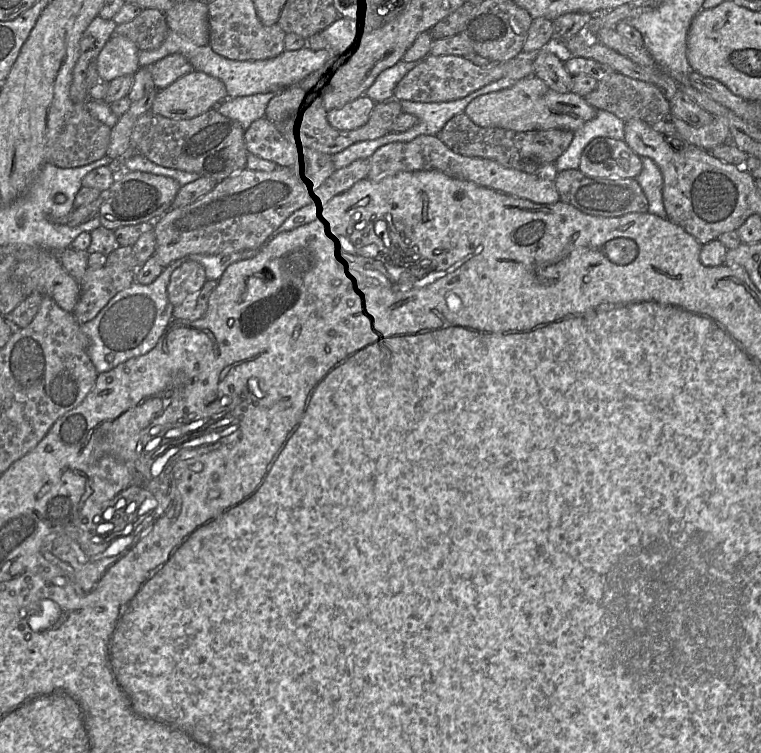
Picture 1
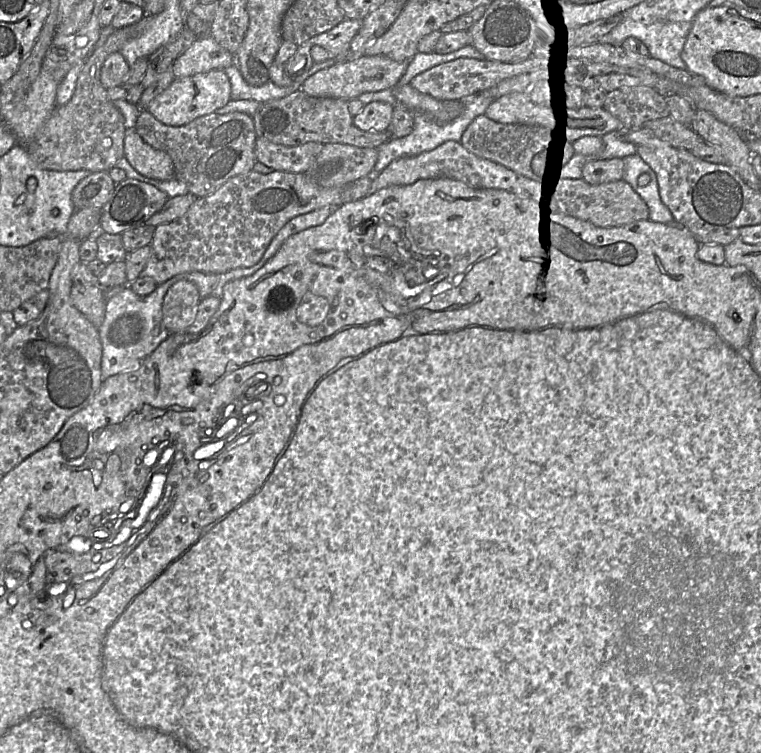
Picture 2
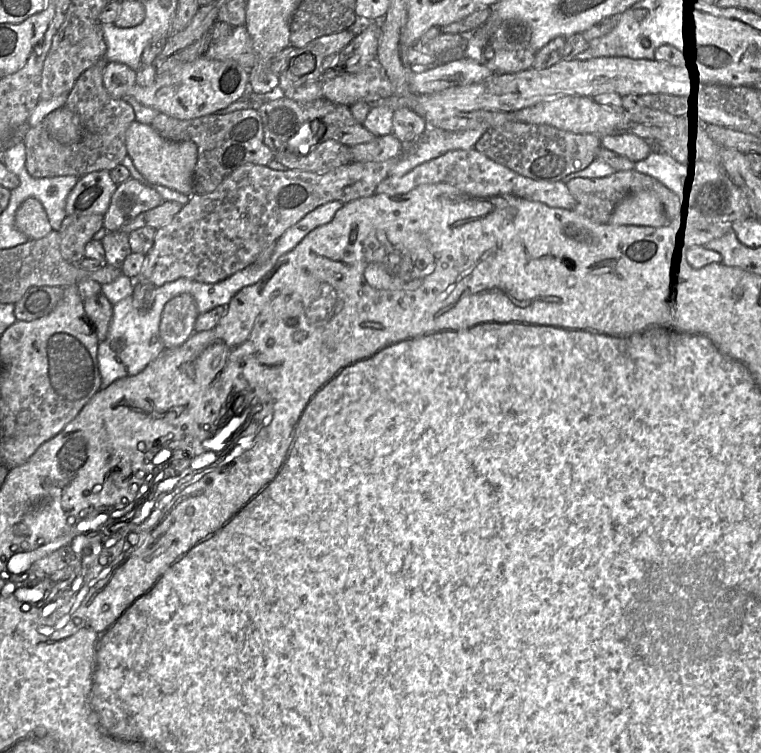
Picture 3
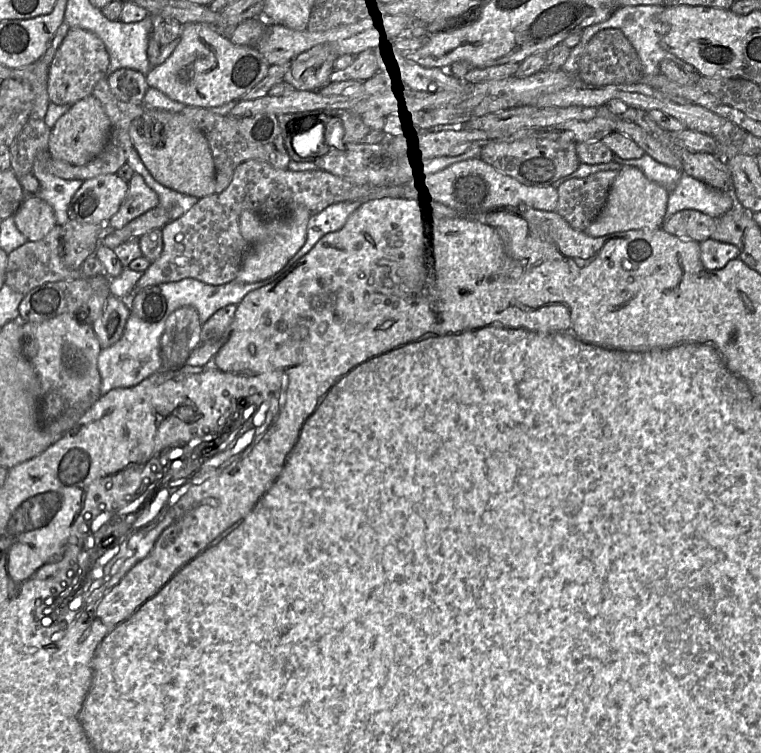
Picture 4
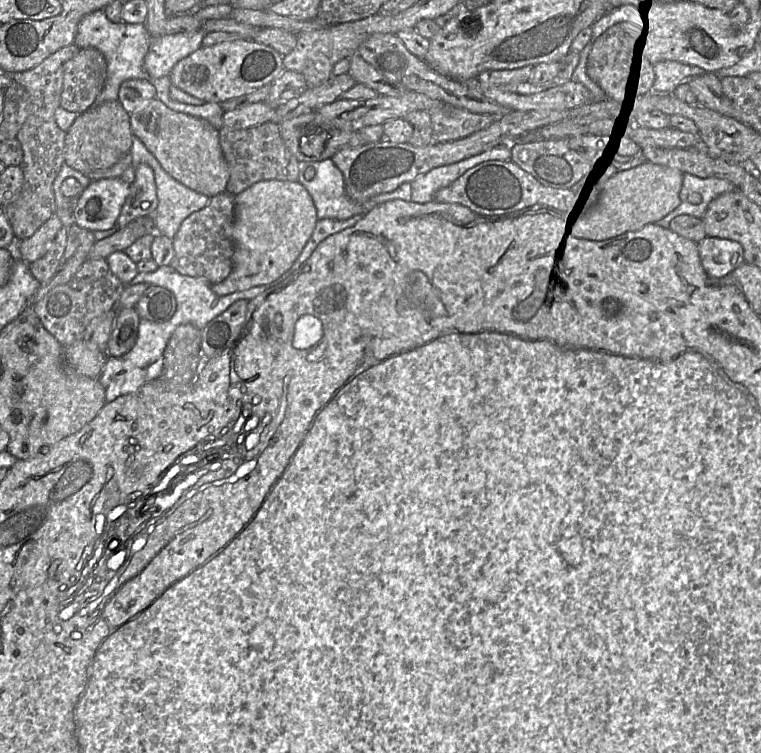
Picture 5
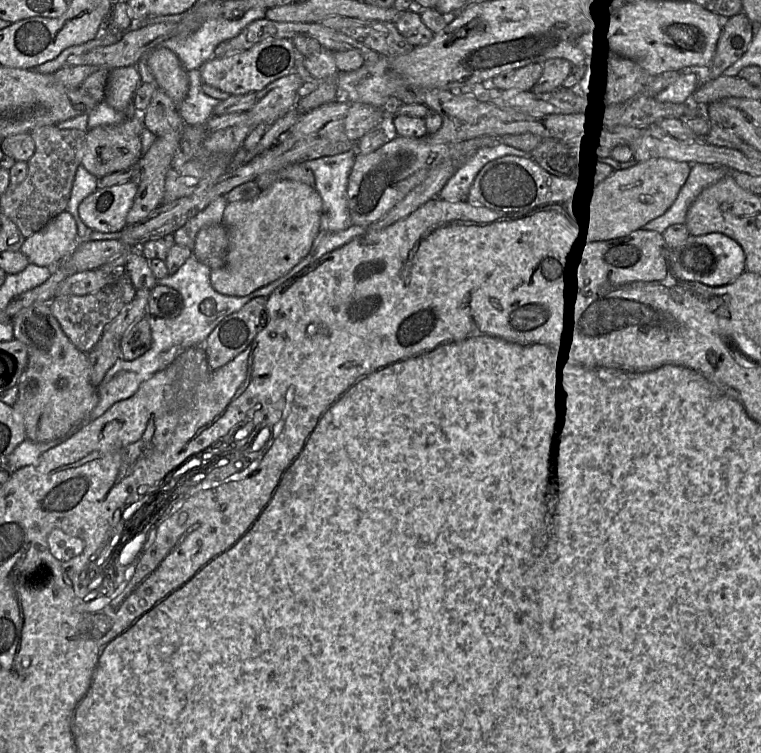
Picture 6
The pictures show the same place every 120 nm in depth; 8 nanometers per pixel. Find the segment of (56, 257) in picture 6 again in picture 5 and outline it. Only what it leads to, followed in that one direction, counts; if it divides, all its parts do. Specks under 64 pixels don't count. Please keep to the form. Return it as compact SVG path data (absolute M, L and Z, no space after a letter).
M56 214L51 216L31 237L20 242L19 258L26 263L40 259L62 227L61 219Z

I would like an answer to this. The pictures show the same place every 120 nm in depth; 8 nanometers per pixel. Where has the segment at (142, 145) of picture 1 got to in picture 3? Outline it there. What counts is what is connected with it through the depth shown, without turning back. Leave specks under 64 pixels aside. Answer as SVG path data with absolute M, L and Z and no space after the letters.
M255 108L235 110L227 114L213 113L189 120L160 113L150 125L166 140L192 141L197 145L198 157L193 179L197 194L213 192L230 173L245 164L267 166L274 160L275 153L264 141L262 117Z

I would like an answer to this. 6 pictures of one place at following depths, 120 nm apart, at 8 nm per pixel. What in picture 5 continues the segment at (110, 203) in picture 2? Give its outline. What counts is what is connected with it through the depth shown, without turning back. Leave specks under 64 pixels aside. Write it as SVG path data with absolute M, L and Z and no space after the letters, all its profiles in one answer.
M140 163L135 166L135 180L130 184L130 192L123 204L116 227L124 227L138 217L152 216L157 206L154 172L149 165Z

